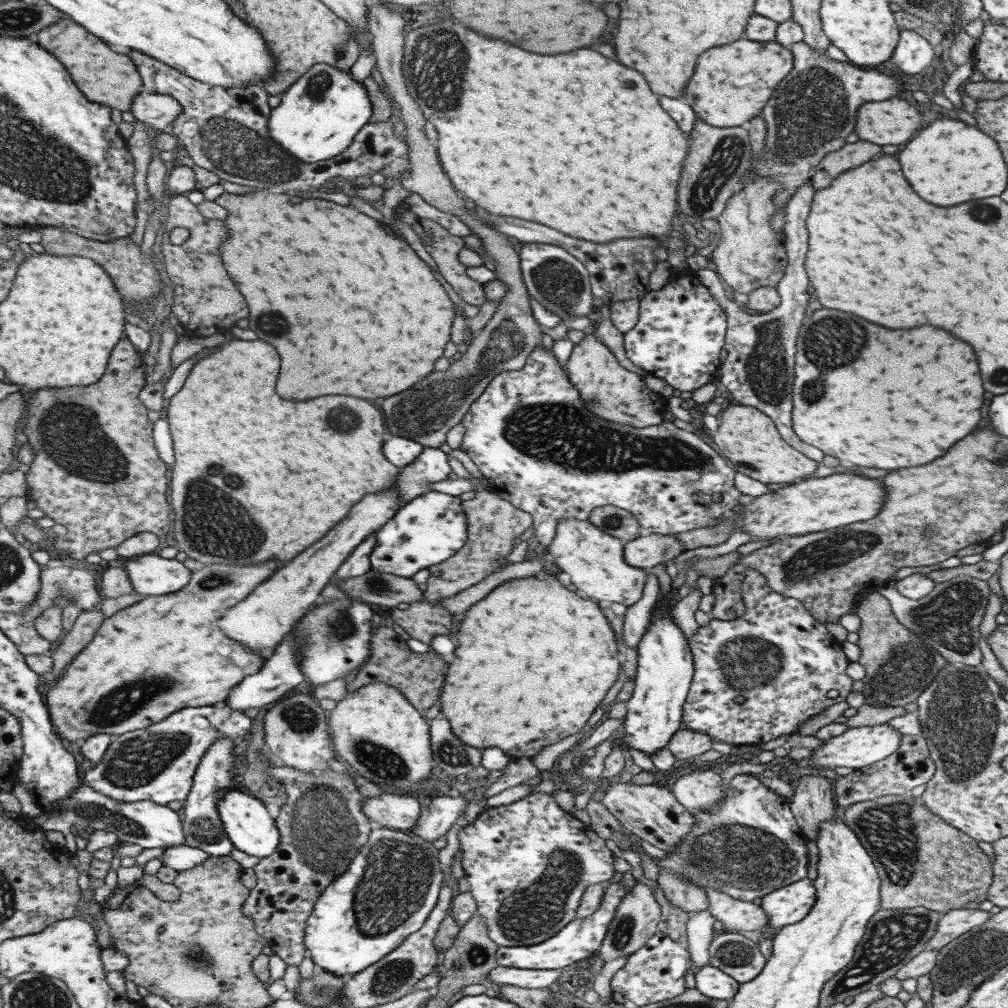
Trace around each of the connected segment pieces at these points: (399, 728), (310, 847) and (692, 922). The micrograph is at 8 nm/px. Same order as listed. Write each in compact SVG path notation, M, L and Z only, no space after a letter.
M382 682L361 685L358 689L345 693L343 698L336 702L335 707L326 712L326 720L331 735L330 741L334 746L335 752L345 760L347 767L354 771L354 773L377 785L386 793L397 796L417 796L423 794L421 791L417 791L417 786L423 783L423 780L430 779L431 770L435 767L431 756L428 721L423 717L422 712L418 711L395 687Z
M265 752L269 764L265 766L265 773L282 783L287 792L287 802L281 804L279 815L274 820L278 831L278 844L275 851L252 867L256 874L256 883L248 892L247 898L241 906L243 916L251 919L255 932L265 939L266 945L285 964L298 966L304 959L306 948L303 942L303 928L305 920L309 918L313 910L313 901L321 894L321 891L349 866L353 856L359 852L361 846L365 846L369 832L373 825L361 812L361 794L357 791L353 778L347 774L347 770L341 773L333 770L323 770L321 774L305 774L297 772L297 769L289 766L281 766L269 752Z
M705 910L690 914L687 918L687 938L684 948L691 957L691 966L685 973L685 986L694 986L694 974L703 966L708 964L708 946L713 938L713 923L715 919Z

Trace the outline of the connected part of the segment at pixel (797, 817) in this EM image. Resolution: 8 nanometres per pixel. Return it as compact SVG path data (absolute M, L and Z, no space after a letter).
M807 774L794 779L792 784L793 796L788 799L789 809L803 836L815 842L819 823L839 815L832 796L832 781Z

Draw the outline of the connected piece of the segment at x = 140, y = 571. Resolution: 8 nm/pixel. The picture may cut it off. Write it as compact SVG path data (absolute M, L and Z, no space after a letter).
M155 553L137 555L122 565L132 590L146 596L174 593L189 582L192 570L177 560L165 560Z

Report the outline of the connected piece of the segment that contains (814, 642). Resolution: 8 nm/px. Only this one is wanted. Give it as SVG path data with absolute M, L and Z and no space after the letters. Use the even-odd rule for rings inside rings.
M744 570L744 579L741 581L741 594L743 600L742 615L733 620L717 620L710 618L705 626L697 627L693 636L686 641L692 654L692 679L688 688L688 693L682 704L681 724L684 728L700 733L705 733L720 742L726 742L729 745L752 744L758 745L768 740L773 740L783 734L795 733L798 725L804 720L821 712L821 710L835 704L835 702L845 701L845 696L851 691L852 680L846 675L845 667L849 664L847 657L841 648L841 643L829 635L822 622L815 620L803 605L795 599L773 592L767 585L765 577L756 570ZM743 696L744 703L737 705L732 703L733 698Z

